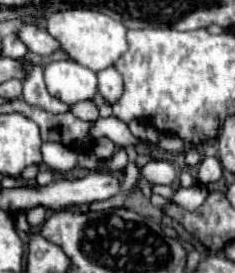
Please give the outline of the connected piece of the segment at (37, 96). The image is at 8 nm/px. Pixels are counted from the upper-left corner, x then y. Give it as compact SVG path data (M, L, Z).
M22 57L20 59L20 69L24 71L24 79L22 79L22 87L24 87L24 101L32 107L40 107L48 113L66 113L70 107L66 103L62 103L60 99L54 99L46 85L44 85L44 77L42 77L42 65L40 63L32 63L30 59Z

